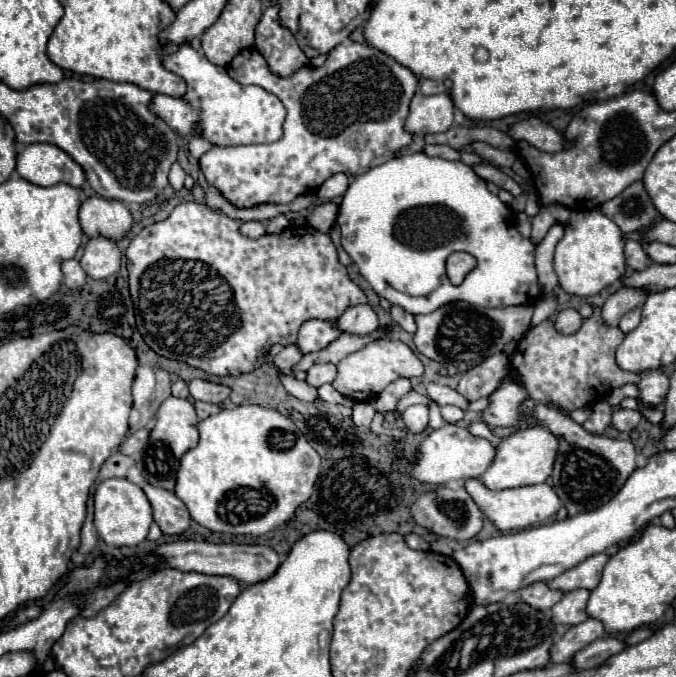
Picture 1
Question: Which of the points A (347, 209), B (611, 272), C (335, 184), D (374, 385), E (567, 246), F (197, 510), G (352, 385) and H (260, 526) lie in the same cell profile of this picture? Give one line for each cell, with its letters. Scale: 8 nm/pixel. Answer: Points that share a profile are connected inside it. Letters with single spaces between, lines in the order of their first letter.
A
B E
C
D G
F H

